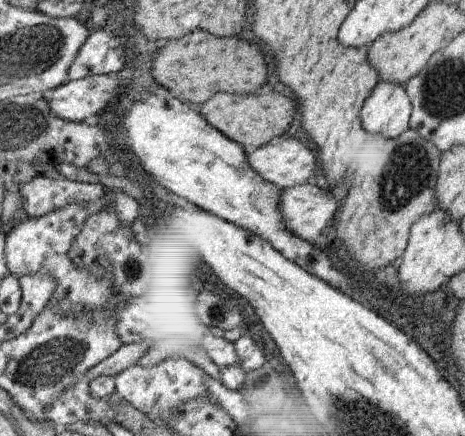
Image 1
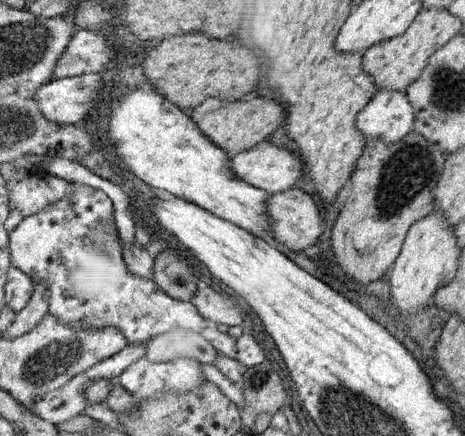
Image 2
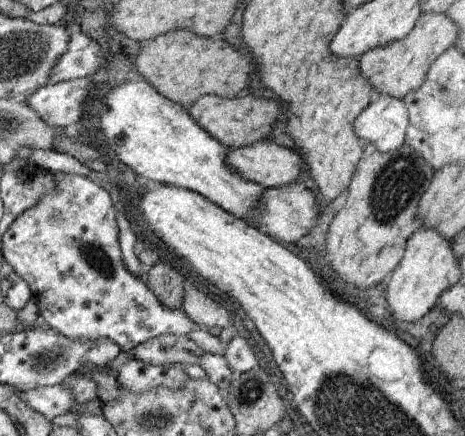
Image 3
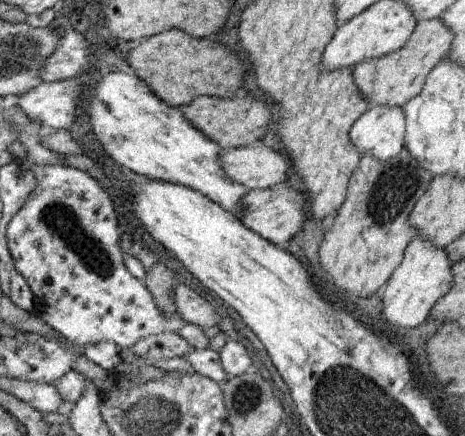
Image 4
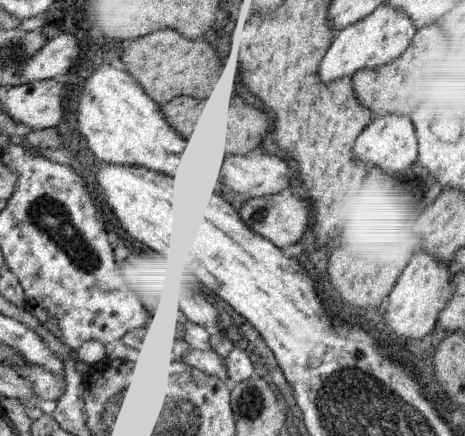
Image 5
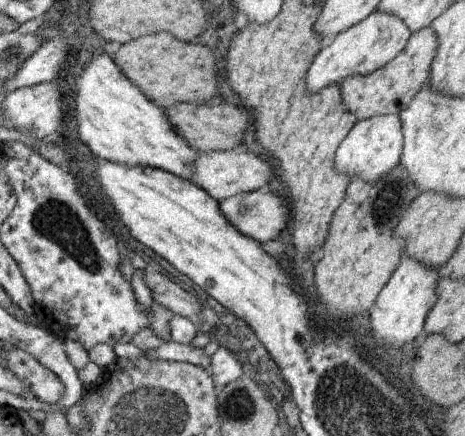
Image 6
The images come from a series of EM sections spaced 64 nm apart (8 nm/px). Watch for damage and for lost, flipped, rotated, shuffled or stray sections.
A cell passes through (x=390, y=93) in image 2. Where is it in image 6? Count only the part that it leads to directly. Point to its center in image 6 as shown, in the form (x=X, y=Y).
(x=375, y=149)

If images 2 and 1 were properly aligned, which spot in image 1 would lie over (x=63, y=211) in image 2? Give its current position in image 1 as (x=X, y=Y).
(x=59, y=212)

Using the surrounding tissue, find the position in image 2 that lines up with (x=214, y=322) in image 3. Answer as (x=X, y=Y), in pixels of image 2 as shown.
(x=221, y=319)

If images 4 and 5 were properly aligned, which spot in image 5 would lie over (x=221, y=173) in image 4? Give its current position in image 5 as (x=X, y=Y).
(x=236, y=179)

